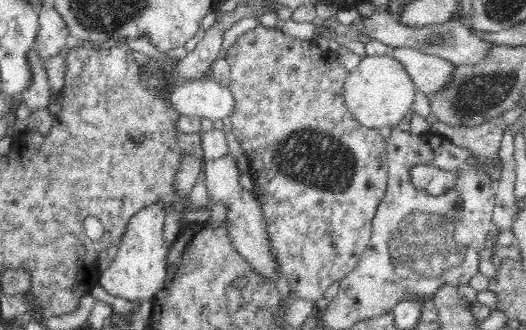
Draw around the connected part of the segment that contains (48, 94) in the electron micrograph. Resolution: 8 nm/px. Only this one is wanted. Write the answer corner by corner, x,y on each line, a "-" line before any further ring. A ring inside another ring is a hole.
35,48
29,50
27,63
31,69
31,81
29,86
23,90
20,98
21,102
25,103
31,112
35,112
35,110
43,110
49,106
53,92
50,79
47,77
46,64

